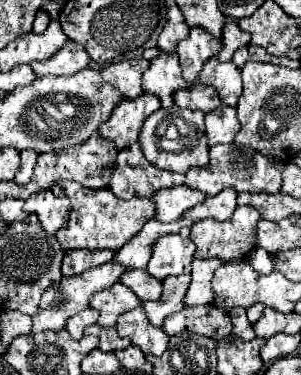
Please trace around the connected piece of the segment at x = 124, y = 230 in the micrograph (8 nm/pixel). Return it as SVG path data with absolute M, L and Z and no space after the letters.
M61 181L51 189L56 197L67 196L71 199L69 223L55 233L57 241L65 251L69 249L111 249L119 251L133 235L141 231L141 227L155 215L153 203L145 197L137 199L119 199L107 187L105 189L87 189L75 181Z

